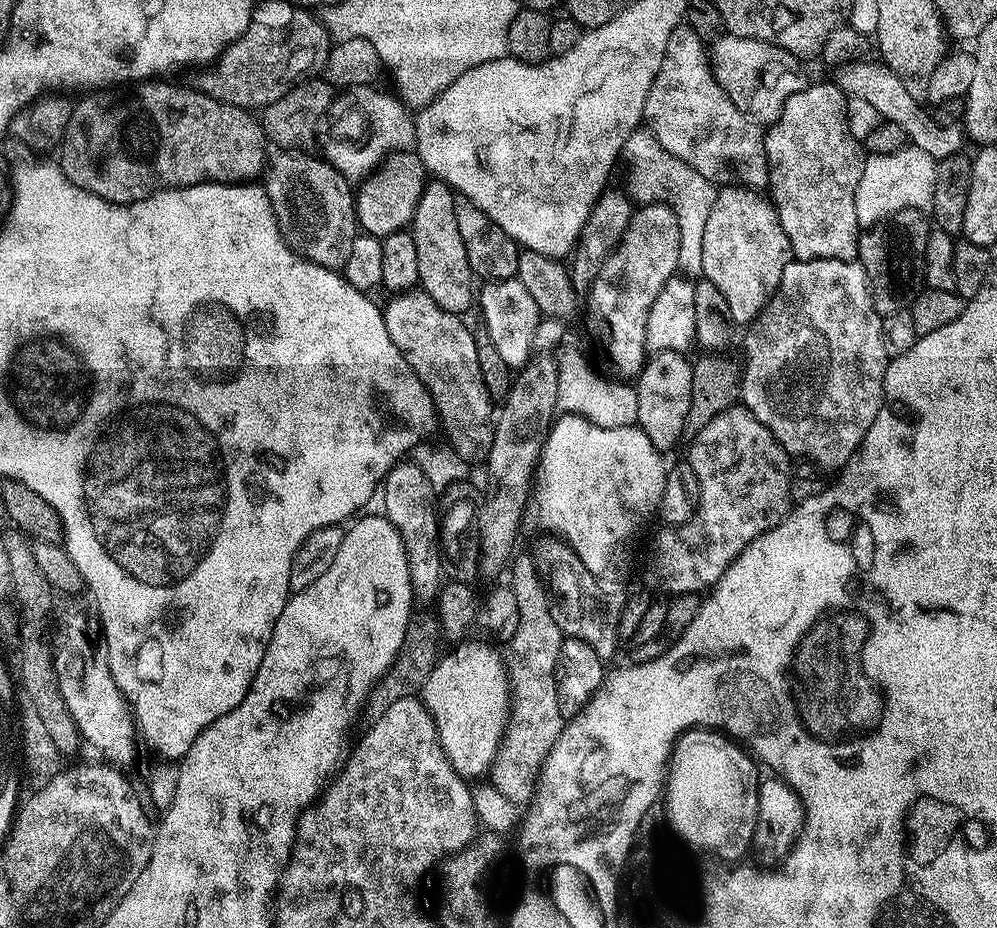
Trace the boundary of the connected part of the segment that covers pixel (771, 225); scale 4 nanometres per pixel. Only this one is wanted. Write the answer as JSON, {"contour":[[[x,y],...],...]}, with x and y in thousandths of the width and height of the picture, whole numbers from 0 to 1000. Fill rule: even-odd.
{"contour":[[[726,200],[719,206],[716,222],[712,222],[712,235],[708,235],[708,248],[704,251],[704,297],[724,313],[735,350],[749,351],[758,344],[758,339],[770,329],[780,313],[784,291],[788,291],[794,279],[792,256],[788,256],[788,248],[784,248],[778,221],[765,206],[745,200]]]}

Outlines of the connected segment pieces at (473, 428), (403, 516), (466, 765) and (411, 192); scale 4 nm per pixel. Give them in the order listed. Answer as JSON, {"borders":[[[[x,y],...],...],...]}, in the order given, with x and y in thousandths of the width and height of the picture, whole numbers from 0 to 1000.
{"borders":[[[[423,313],[397,317],[392,322],[383,334],[391,369],[399,373],[415,403],[429,417],[440,460],[449,469],[448,477],[470,501],[488,497],[495,476],[495,431],[483,412],[473,353],[465,350],[462,342],[443,334]]],[[[402,498],[396,500],[389,508],[383,523],[387,530],[387,552],[389,561],[397,568],[403,580],[403,588],[407,593],[407,606],[411,614],[411,627],[413,628],[413,644],[418,652],[432,652],[441,639],[443,628],[443,596],[441,593],[441,556],[439,547],[437,552],[438,527],[428,517],[427,511],[414,498]]],[[[479,694],[454,705],[442,706],[427,732],[423,753],[437,778],[441,802],[459,835],[466,838],[490,831],[494,816],[502,806],[506,783],[512,766],[510,721],[502,707],[489,694]]],[[[416,163],[396,164],[381,179],[380,183],[364,195],[365,204],[356,208],[357,236],[360,245],[373,254],[384,256],[404,250],[413,240],[416,227],[425,208],[427,186],[425,176]]]]}

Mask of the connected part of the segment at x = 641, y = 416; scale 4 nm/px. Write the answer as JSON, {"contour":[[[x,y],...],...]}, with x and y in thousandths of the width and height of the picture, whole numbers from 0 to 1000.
{"contour":[[[659,379],[651,383],[646,389],[646,398],[636,409],[640,427],[638,457],[664,489],[670,489],[690,461],[695,389],[688,387],[690,386],[682,379]]]}

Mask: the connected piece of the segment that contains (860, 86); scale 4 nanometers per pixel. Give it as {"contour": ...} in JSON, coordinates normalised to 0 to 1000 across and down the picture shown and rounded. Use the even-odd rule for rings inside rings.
{"contour":[[[875,63],[858,65],[838,74],[837,88],[847,98],[848,103],[866,106],[868,110],[873,110],[873,114],[877,114],[877,119],[881,119],[884,130],[901,131],[901,136],[905,136],[905,140],[911,145],[914,158],[929,162],[929,166],[936,168],[940,175],[951,168],[960,167],[960,139],[958,137],[944,138],[943,135],[938,134],[932,117],[930,115],[927,117],[924,109],[913,106],[913,101],[909,101],[909,93],[905,93],[905,88],[901,88],[901,80],[897,80],[886,67],[876,65]]]}

